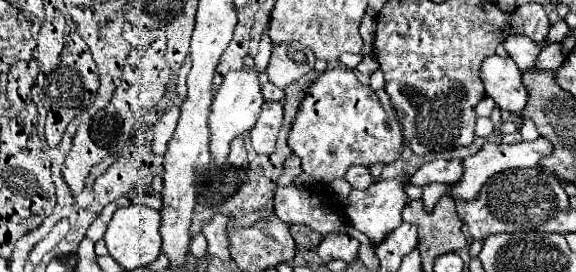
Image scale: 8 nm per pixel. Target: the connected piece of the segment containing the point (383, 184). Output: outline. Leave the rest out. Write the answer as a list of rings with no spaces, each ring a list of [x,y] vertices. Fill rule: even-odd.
[[[399,177],[399,179],[381,179],[375,185],[371,185],[369,189],[353,189],[349,193],[349,197],[343,201],[343,213],[347,217],[347,221],[351,221],[351,225],[355,229],[359,229],[363,235],[367,235],[371,247],[377,247],[393,229],[397,229],[401,225],[401,211],[405,207],[405,203],[409,199],[405,199],[403,193],[403,185],[409,183],[409,177]]]

